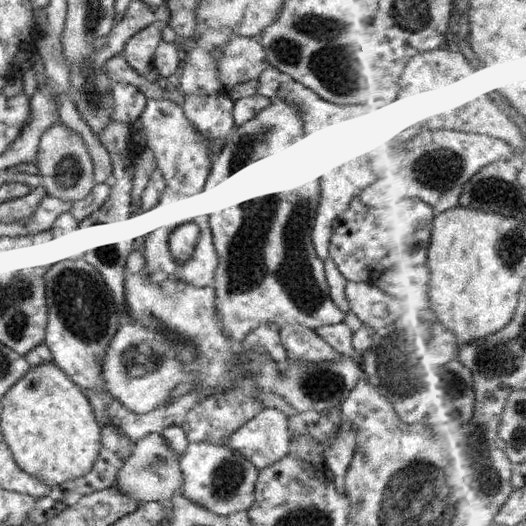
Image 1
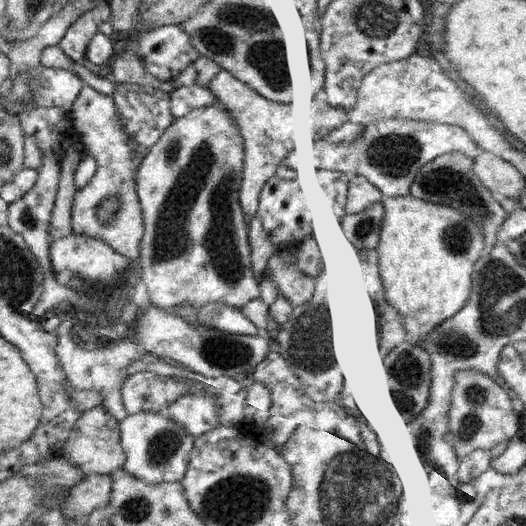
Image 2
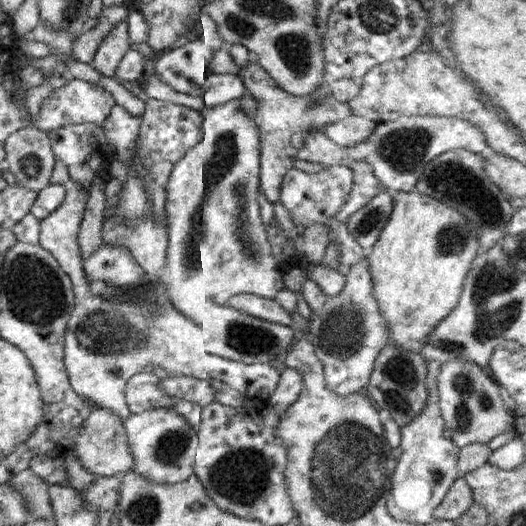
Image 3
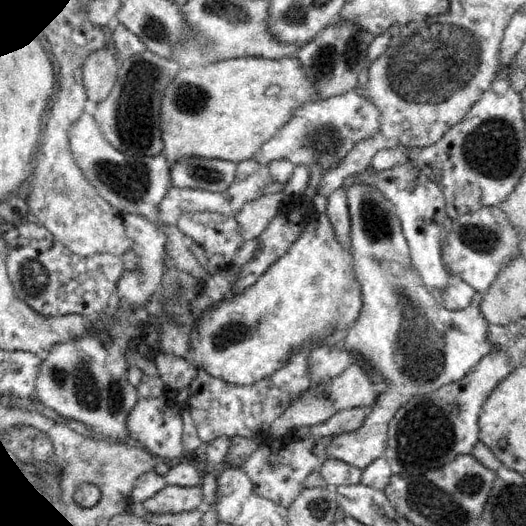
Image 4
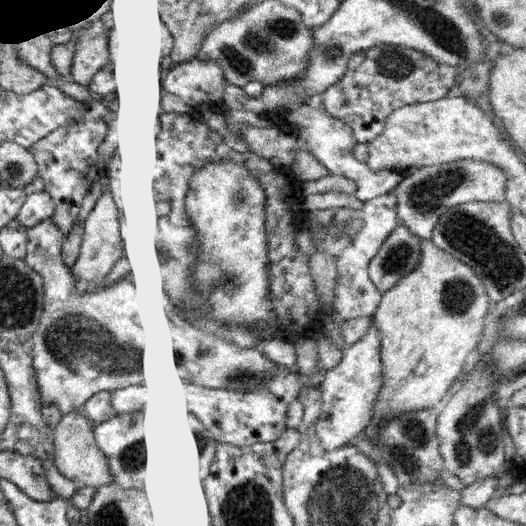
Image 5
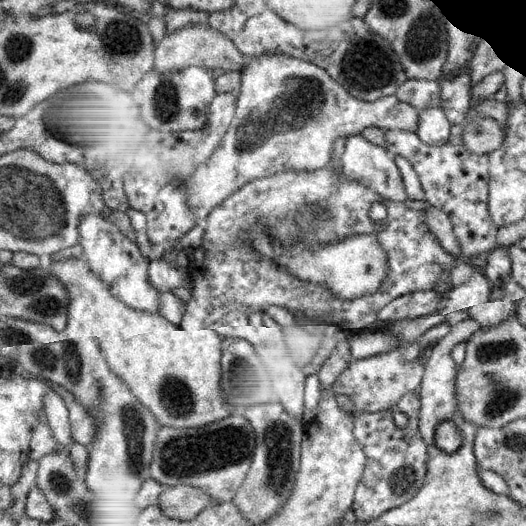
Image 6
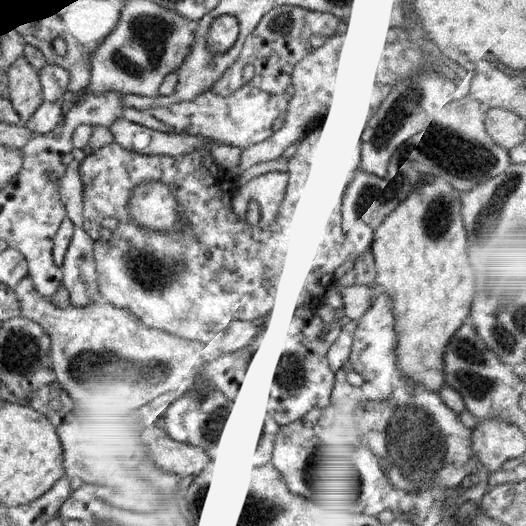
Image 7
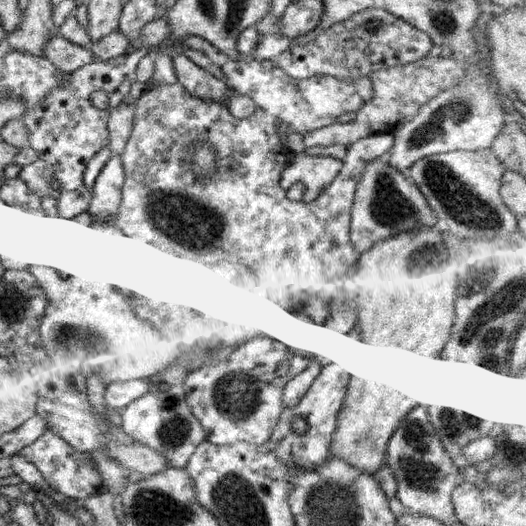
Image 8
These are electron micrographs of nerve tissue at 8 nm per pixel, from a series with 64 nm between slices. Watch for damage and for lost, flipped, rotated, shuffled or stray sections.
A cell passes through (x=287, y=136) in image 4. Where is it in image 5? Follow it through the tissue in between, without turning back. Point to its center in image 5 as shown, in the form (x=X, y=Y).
(x=349, y=391)

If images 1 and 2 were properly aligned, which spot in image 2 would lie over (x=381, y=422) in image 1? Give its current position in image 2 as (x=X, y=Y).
(x=296, y=393)

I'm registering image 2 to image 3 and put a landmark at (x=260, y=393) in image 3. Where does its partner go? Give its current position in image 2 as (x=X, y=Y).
(x=258, y=418)

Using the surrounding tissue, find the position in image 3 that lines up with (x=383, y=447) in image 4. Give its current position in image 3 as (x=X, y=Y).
(x=46, y=252)

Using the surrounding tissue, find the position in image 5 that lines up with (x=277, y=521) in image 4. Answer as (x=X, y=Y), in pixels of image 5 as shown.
(x=24, y=130)

